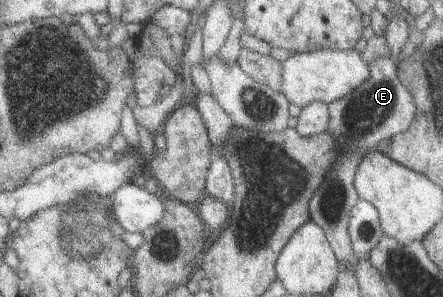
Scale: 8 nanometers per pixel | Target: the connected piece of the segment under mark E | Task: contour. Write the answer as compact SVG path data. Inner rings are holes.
M377 57L367 64L369 78L364 80L352 93L326 104L328 123L325 129L335 137L338 151L331 168L324 174L320 185L310 196L307 212L309 220L314 222L324 234L333 256L340 269L348 268L353 272L357 262L352 255L347 236L347 219L350 208L359 200L352 187L353 173L358 162L380 143L394 134L408 128L415 112L415 103L406 83L397 77L394 58Z

